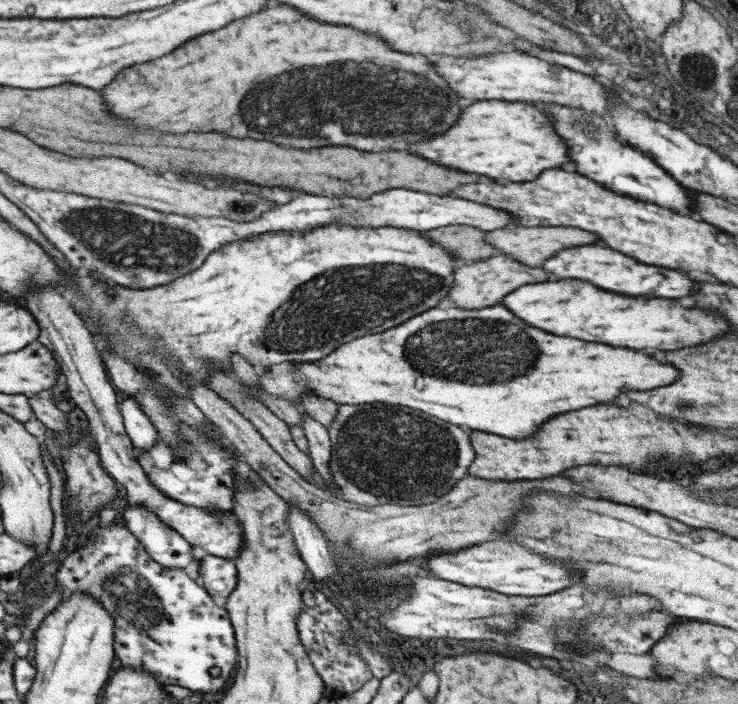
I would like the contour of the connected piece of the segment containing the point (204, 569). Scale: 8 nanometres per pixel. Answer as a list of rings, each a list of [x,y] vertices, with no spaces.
[[[202,554],[198,561],[198,578],[202,586],[212,596],[228,596],[236,583],[238,583],[238,572],[235,562],[229,562],[225,558]]]

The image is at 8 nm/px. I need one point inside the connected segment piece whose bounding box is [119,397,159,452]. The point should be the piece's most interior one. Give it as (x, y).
(141, 431)

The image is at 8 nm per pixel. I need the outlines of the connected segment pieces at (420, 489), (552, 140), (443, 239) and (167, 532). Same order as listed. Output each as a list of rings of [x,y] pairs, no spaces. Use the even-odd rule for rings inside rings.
[[[382,403],[340,405],[336,419],[328,426],[328,436],[332,443],[328,467],[333,477],[328,491],[340,499],[370,507],[388,503],[420,506],[436,502],[454,488],[458,480],[468,476],[468,467],[476,457],[465,428],[428,418],[418,410],[400,410],[400,406]]]
[[[473,101],[462,109],[458,122],[450,130],[434,136],[434,138],[428,138],[424,142],[410,144],[408,152],[414,156],[422,156],[430,162],[436,162],[440,166],[446,166],[450,170],[488,176],[490,180],[497,182],[500,180],[526,182],[536,179],[540,176],[540,172],[546,169],[558,167],[571,169],[568,144],[556,134],[552,118],[528,102]]]
[[[452,225],[440,229],[424,231],[424,236],[430,242],[438,242],[442,248],[450,252],[452,258],[460,260],[463,264],[471,261],[487,259],[497,254],[496,248],[486,244],[486,233],[472,226]]]
[[[126,504],[120,512],[126,528],[142,543],[146,552],[164,568],[186,568],[192,557],[192,545],[176,530],[164,524],[156,514],[142,506]]]

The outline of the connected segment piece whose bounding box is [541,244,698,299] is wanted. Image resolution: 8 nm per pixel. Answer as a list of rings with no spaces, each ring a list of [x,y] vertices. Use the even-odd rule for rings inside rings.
[[[600,244],[570,247],[548,258],[541,268],[544,268],[552,280],[584,280],[592,282],[594,286],[616,292],[622,296],[632,298],[682,298],[696,291],[698,281],[688,274],[681,274],[678,269],[652,266],[638,262],[636,258],[630,258],[622,252],[614,252],[612,248],[603,247]]]

